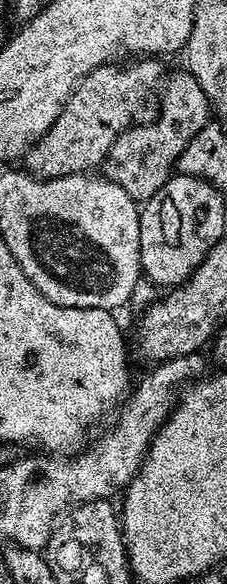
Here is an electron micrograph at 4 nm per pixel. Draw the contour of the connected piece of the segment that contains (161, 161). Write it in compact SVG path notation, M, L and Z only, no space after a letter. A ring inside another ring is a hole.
M181 70L167 77L162 84L162 95L158 100L156 119L138 124L121 134L114 146L110 146L108 157L102 165L103 175L107 176L126 194L138 202L148 200L173 175L176 159L186 150L190 138L198 134L210 122L210 105L202 87L187 70Z

